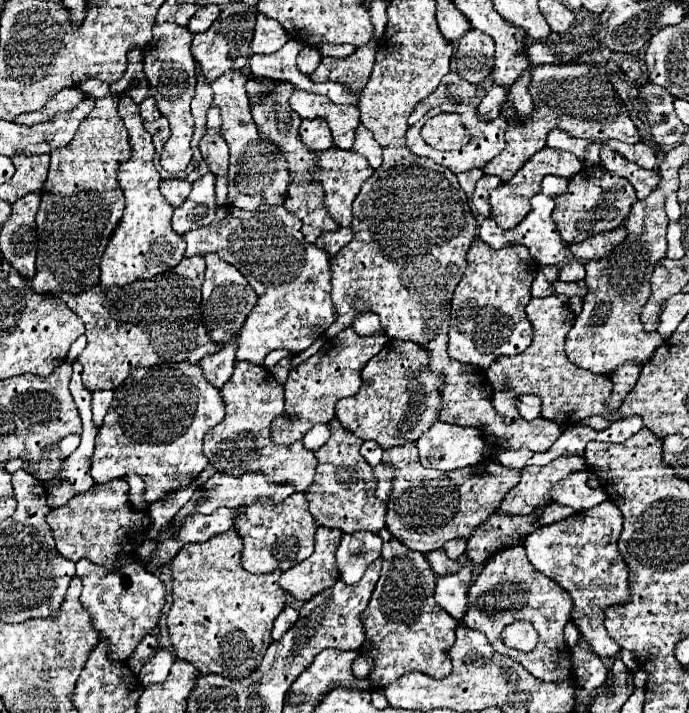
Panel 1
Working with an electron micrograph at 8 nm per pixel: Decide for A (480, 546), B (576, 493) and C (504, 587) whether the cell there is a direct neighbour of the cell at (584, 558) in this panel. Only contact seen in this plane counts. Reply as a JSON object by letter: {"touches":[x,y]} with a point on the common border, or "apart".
{"A":{"touches":[547,524]},"B":{"touches":[592,507]},"C":{"touches":[551,579]}}

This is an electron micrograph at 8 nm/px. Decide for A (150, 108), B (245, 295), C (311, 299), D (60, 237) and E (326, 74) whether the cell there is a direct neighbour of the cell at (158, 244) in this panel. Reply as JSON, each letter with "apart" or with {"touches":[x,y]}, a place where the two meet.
{"A":{"touches":[139,114]},"B":"apart","C":{"touches":[185,245]},"D":{"touches":[118,186]},"E":"apart"}

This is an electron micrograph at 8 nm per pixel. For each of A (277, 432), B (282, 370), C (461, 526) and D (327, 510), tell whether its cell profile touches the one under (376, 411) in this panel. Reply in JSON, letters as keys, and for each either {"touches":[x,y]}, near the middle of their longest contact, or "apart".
{"A":{"touches":[360,378]},"B":"apart","C":{"touches":[399,445]},"D":{"touches":[350,431]}}

